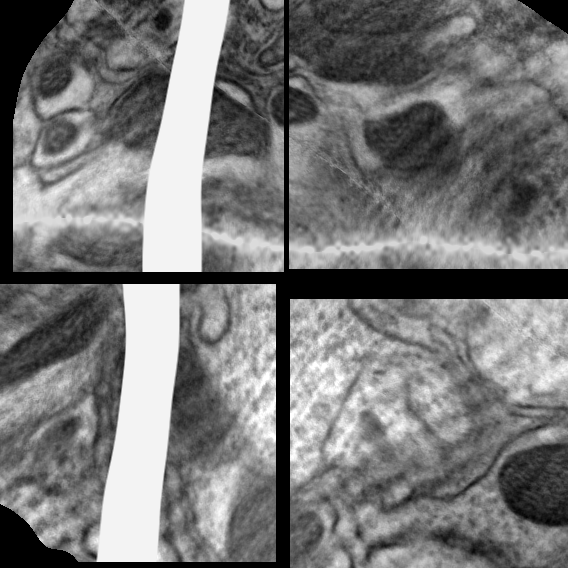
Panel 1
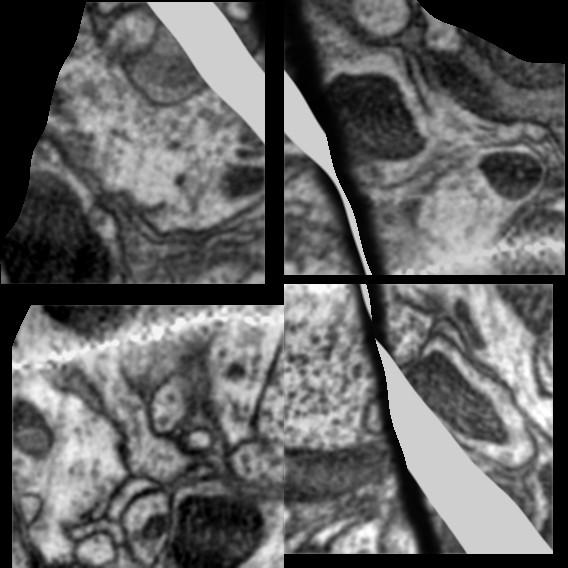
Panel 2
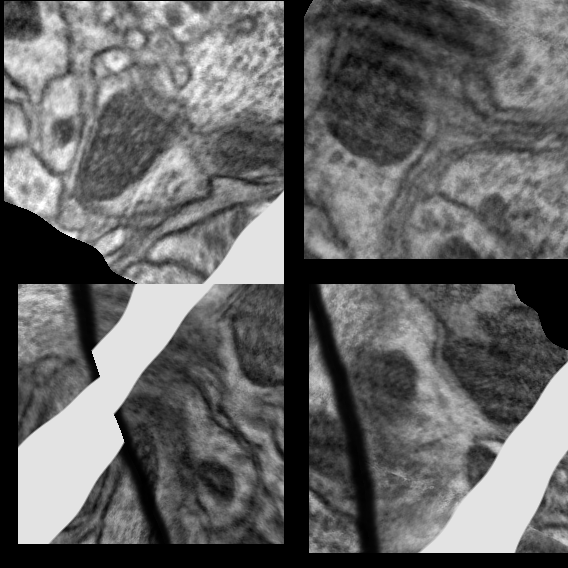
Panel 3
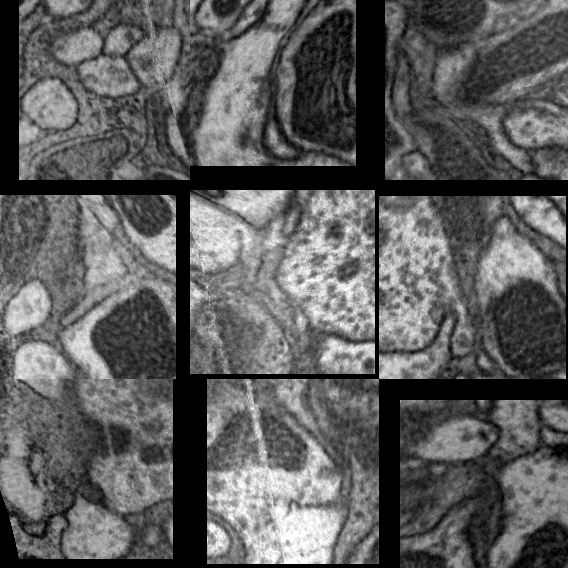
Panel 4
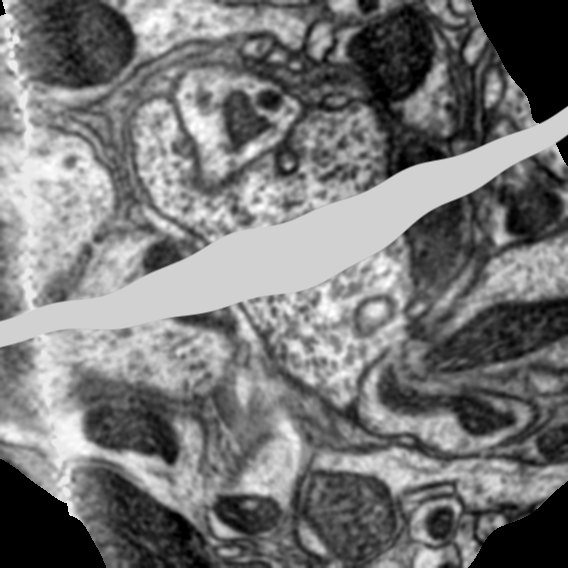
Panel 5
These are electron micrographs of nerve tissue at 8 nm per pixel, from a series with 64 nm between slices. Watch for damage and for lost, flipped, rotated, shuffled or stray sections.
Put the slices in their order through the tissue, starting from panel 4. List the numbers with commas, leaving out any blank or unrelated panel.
4, 2, 1, 5, 3

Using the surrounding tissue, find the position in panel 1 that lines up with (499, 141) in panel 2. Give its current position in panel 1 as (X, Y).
(315, 92)

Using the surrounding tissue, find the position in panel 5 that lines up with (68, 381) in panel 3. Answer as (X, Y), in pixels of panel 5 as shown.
(437, 318)

